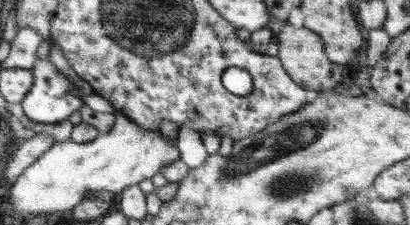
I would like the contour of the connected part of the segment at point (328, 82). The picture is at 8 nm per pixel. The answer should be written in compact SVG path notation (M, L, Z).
M287 22L283 27L276 28L274 40L278 41L278 56L288 77L302 88L315 91L334 90L341 82L344 66L332 63L326 57L324 44L320 36L309 28L294 28Z

